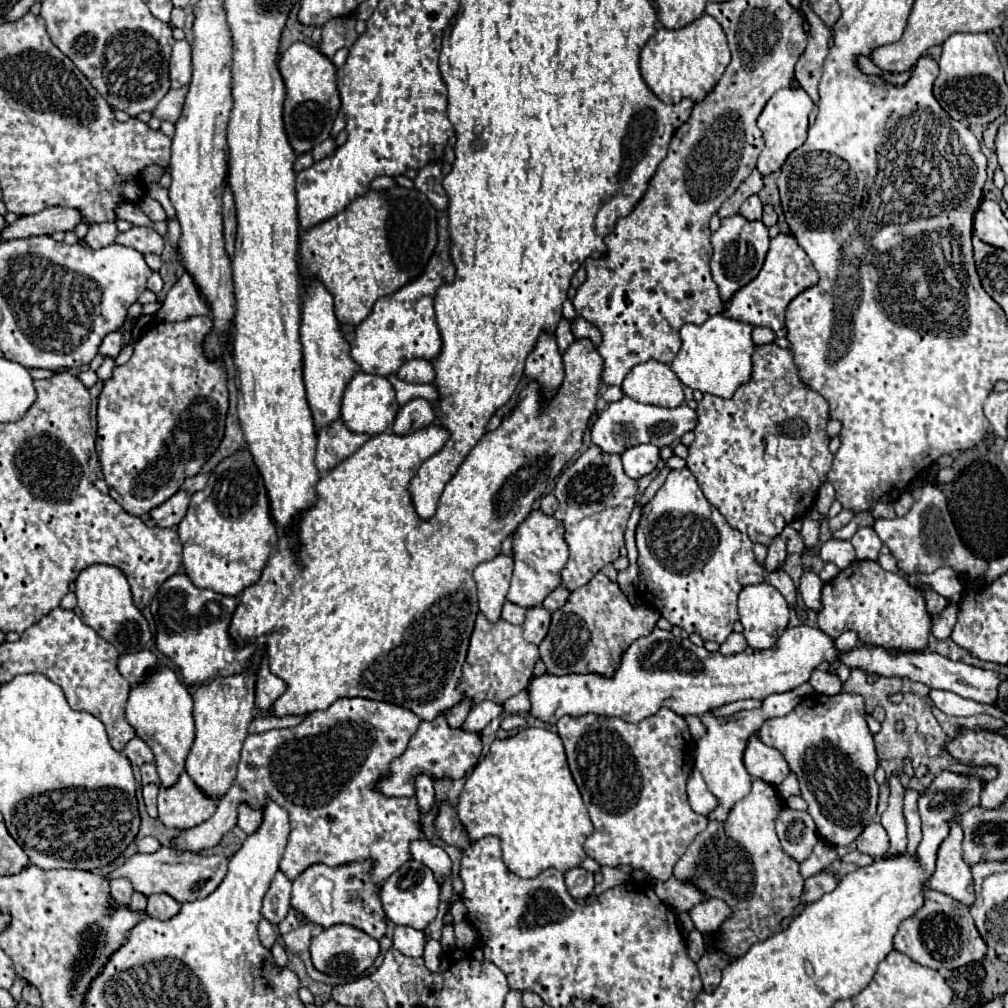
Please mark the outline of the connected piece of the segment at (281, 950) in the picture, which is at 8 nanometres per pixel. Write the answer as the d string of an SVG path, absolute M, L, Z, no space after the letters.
M276 942L273 945L271 952L274 958L274 962L276 962L276 966L280 966L280 968L286 967L288 963L288 956L285 948Z

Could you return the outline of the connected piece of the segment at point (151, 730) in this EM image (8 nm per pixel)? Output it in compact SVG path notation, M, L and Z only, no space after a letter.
M156 668L154 672L150 672L144 682L132 688L126 706L126 720L136 730L136 734L152 748L160 784L164 788L174 786L184 772L184 762L194 742L192 696L180 682L178 674L170 668Z

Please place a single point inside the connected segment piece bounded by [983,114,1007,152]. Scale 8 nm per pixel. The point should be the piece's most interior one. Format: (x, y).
(989, 134)

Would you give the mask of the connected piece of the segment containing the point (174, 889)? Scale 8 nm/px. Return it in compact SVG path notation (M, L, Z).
M162 846L154 854L134 854L132 858L126 860L124 866L118 870L106 874L108 880L112 878L128 878L134 886L134 890L140 890L142 894L170 894L176 898L180 904L182 902L194 902L200 898L206 898L216 890L216 886L224 880L228 872L228 858L220 854L198 854L198 852L188 852L188 850L174 850Z

